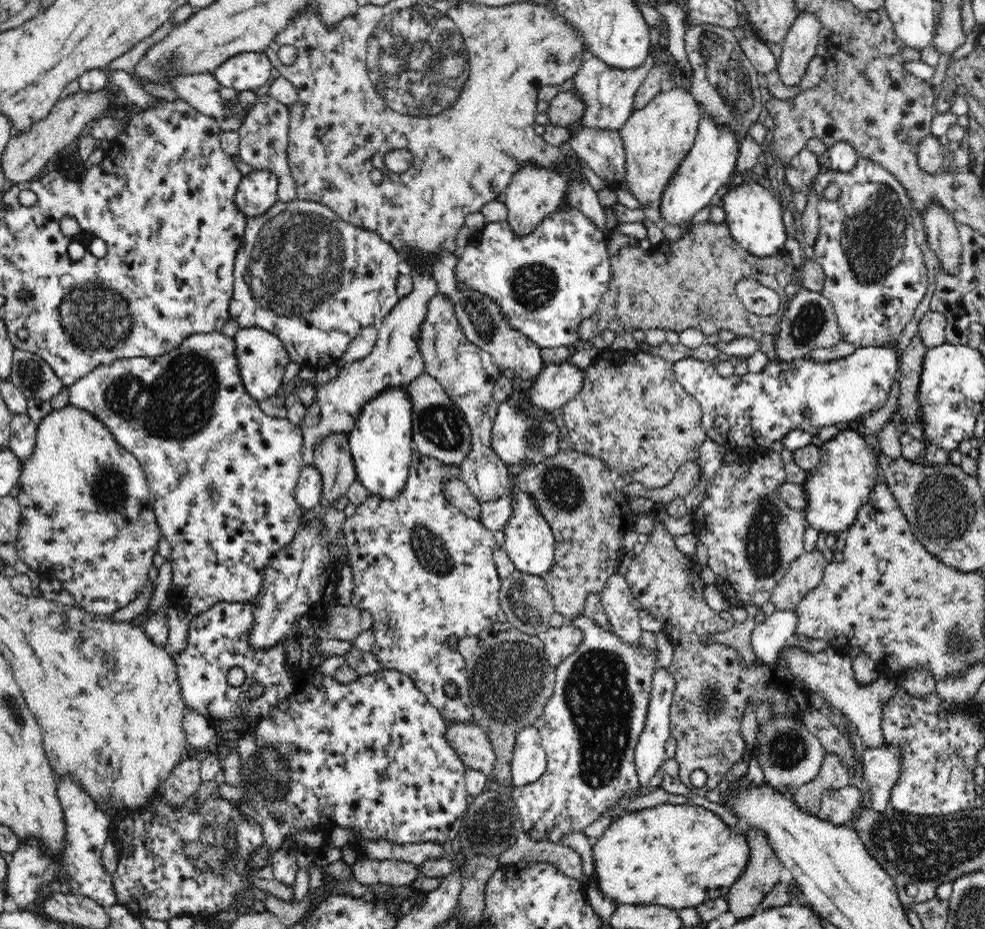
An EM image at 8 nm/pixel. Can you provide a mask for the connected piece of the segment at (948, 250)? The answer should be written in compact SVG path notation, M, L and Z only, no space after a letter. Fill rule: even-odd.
M932 203L923 221L927 244L938 257L942 273L958 276L962 268L963 244L954 217L942 206Z

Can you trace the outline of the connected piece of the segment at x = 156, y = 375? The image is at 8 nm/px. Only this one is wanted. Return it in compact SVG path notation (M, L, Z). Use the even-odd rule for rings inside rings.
M194 334L186 338L184 344L172 352L157 357L123 358L109 365L97 366L91 373L79 378L69 386L69 405L86 410L93 414L104 428L112 433L114 440L131 452L142 465L150 482L150 494L154 494L154 510L162 536L170 543L172 554L170 564L173 577L169 592L170 604L184 608L190 617L206 612L217 602L251 602L261 593L263 572L270 567L276 553L282 552L290 543L294 542L301 526L303 508L294 499L294 486L298 482L303 461L303 434L300 425L290 422L288 417L272 418L266 416L259 408L259 402L251 398L242 385L238 373L238 361L234 355L234 340L224 334Z

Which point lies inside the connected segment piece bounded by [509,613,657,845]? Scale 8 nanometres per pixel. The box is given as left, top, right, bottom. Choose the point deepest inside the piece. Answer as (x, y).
(593, 719)

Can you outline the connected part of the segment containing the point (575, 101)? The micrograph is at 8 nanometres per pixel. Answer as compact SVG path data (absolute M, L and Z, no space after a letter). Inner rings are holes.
M574 91L558 92L546 108L548 114L546 125L566 127L578 123L578 120L582 119L584 110L586 107L584 107L582 99Z

